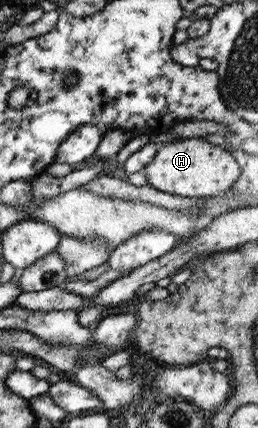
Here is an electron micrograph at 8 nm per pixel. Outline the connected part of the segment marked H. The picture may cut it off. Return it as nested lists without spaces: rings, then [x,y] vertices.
[[[183,138],[163,144],[142,169],[147,185],[179,197],[213,197],[229,191],[240,176],[240,167],[226,150],[199,138]]]

